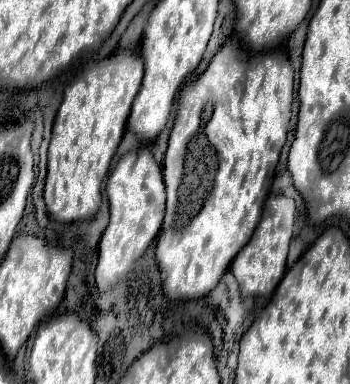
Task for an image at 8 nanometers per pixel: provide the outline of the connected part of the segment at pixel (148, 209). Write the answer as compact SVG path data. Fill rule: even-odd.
M140 147L138 151L126 153L118 165L114 167L108 185L106 185L108 201L110 201L110 223L102 233L98 247L98 265L96 265L96 287L100 291L112 289L120 279L124 279L134 263L146 253L150 243L156 239L162 219L164 219L164 179L162 169L156 163L152 151L148 147Z

